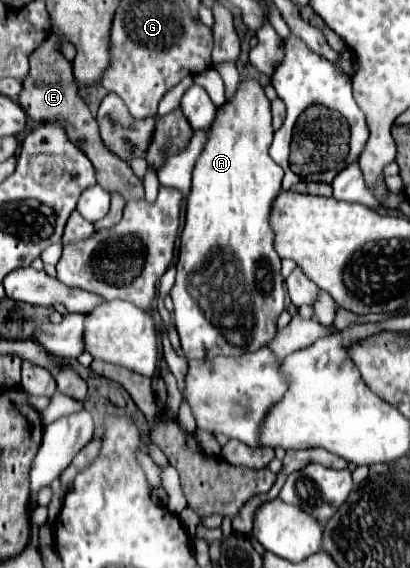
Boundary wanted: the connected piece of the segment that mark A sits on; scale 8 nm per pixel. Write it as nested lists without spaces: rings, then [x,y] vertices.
[[[245,80],[239,84],[235,98],[217,110],[209,142],[193,170],[185,228],[179,242],[177,280],[171,290],[175,304],[173,320],[187,360],[257,352],[277,334],[277,318],[285,310],[285,284],[281,276],[281,258],[275,252],[271,210],[277,194],[281,192],[283,170],[267,152],[271,140],[271,104],[255,80]]]

